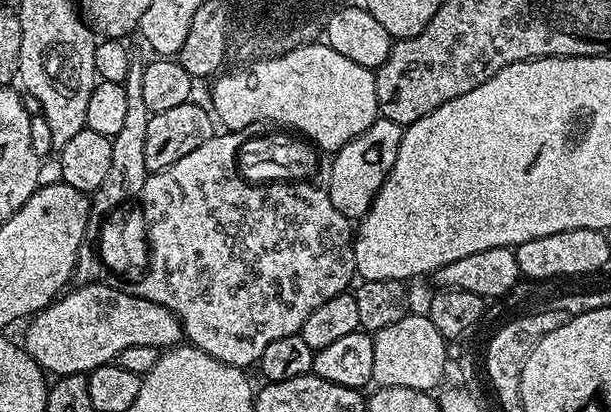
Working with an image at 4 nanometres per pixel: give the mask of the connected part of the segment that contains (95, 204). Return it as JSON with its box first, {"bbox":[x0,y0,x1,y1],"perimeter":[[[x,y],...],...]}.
{"bbox":[73,62,152,285],"perimeter":[[[138,62],[131,63],[126,79],[126,93],[128,94],[128,106],[126,116],[122,123],[120,134],[112,137],[111,167],[100,186],[90,196],[89,222],[85,232],[85,241],[78,251],[78,262],[74,268],[73,281],[77,285],[97,283],[104,274],[104,269],[97,256],[95,243],[98,239],[98,228],[101,227],[101,218],[115,209],[122,201],[135,199],[142,193],[144,182],[147,181],[149,172],[144,165],[144,141],[148,139],[148,122],[152,115],[151,110],[144,104],[143,93],[143,65]]]}

